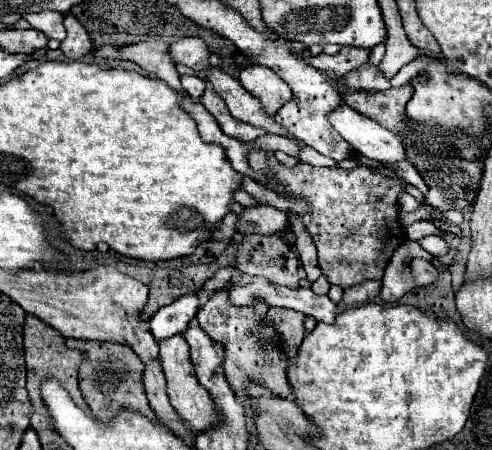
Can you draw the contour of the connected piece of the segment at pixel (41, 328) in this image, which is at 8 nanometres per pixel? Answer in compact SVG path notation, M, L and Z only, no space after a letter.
M27 315L23 335L25 335L23 345L25 345L25 361L27 361L27 391L29 391L29 399L33 403L33 413L39 415L39 417L43 417L43 419L51 419L47 415L47 407L43 407L43 399L41 399L41 391L39 389L41 389L41 383L47 377L55 377L67 389L67 393L71 395L71 399L75 401L75 405L83 407L91 415L87 403L81 397L81 391L77 387L77 367L83 361L83 355L79 351L75 351L75 349L69 349L65 345L65 337L57 329L49 327L47 323L43 323L41 319L37 319L33 315Z

